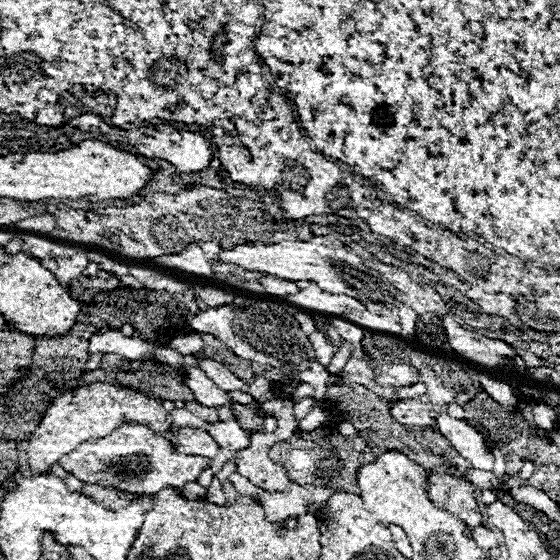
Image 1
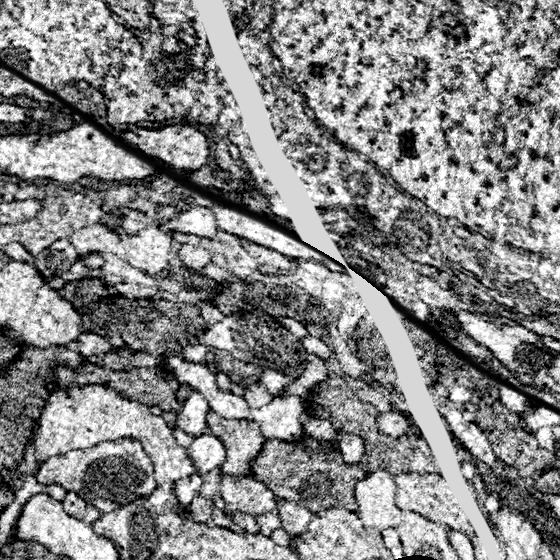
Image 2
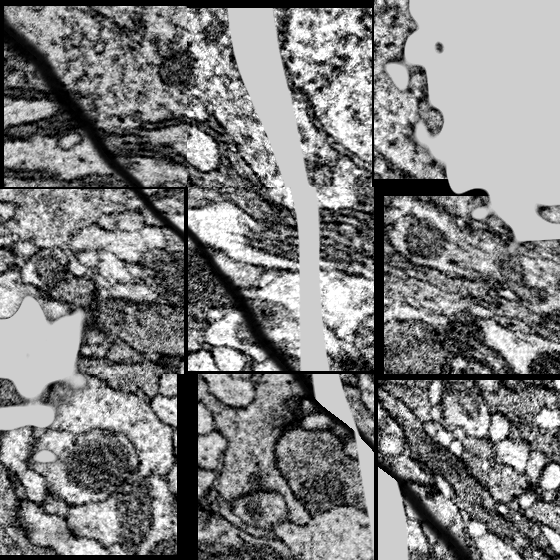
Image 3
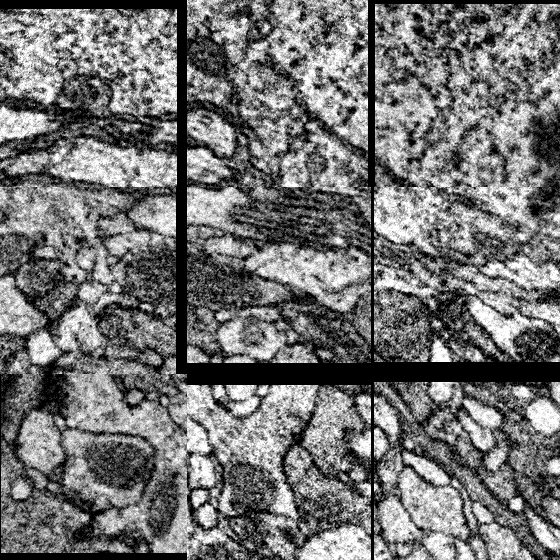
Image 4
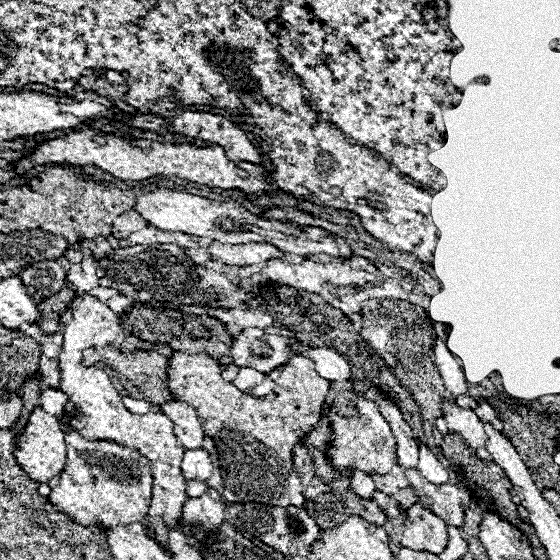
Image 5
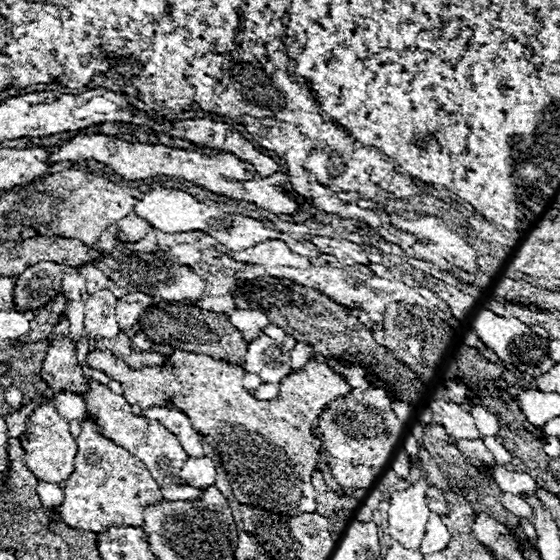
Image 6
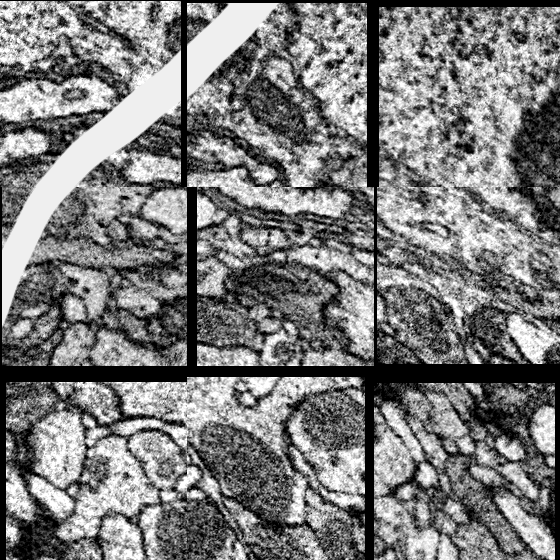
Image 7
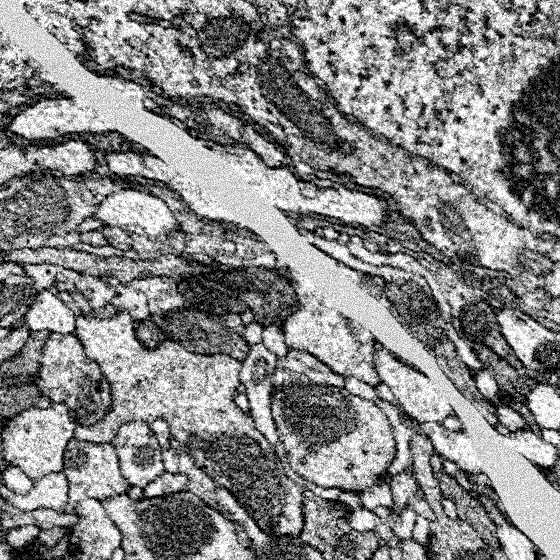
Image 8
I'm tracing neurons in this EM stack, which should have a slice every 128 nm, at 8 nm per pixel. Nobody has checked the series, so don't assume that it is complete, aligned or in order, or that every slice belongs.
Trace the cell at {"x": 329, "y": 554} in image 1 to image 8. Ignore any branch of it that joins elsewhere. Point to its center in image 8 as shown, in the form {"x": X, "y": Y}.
{"x": 382, "y": 557}

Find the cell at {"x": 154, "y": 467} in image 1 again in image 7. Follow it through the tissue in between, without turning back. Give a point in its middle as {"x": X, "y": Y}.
{"x": 113, "y": 482}

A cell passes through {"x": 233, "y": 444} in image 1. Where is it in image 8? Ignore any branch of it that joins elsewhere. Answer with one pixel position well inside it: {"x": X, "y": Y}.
{"x": 168, "y": 484}

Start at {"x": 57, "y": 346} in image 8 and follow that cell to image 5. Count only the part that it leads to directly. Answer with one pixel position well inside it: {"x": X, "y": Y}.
{"x": 50, "y": 372}

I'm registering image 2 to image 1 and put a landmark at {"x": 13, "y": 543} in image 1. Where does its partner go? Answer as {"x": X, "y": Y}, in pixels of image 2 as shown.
{"x": 5, "y": 551}

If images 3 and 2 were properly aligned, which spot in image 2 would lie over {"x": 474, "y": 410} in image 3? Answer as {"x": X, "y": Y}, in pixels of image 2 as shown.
{"x": 485, "y": 383}

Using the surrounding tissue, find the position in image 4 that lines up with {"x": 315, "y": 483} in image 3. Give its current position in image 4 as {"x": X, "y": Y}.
{"x": 315, "y": 498}

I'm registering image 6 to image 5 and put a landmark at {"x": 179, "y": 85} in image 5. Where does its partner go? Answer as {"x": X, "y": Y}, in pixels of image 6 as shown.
{"x": 184, "y": 88}

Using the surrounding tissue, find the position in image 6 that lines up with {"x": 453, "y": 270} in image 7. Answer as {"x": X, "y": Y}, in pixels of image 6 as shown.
{"x": 453, "y": 280}

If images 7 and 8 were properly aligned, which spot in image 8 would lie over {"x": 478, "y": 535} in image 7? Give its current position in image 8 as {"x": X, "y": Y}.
{"x": 460, "y": 534}

